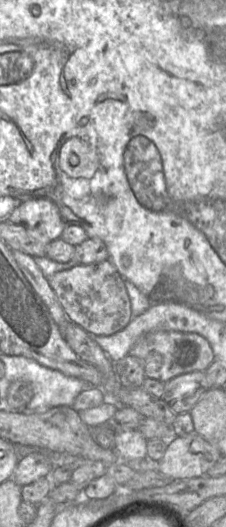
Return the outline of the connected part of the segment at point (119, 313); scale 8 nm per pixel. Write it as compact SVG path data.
M109 261L76 265L48 278L67 317L91 336L110 336L125 328L132 319L125 279Z

